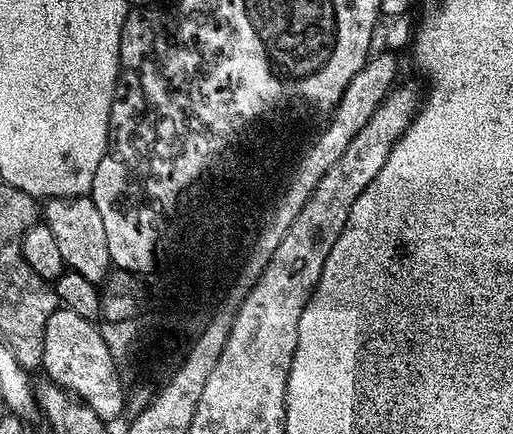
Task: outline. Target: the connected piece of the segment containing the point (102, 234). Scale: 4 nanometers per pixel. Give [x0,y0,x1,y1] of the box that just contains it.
[42,195,113,285]

